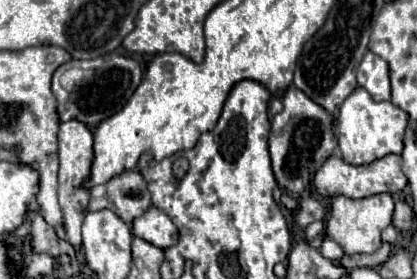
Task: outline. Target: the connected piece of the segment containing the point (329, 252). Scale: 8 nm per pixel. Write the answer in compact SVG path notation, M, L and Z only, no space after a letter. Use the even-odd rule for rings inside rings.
M324 238L322 246L320 246L320 254L322 254L324 258L328 258L328 260L340 260L340 258L344 256L344 250L342 250L334 240Z

